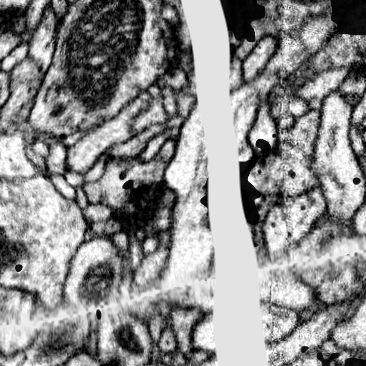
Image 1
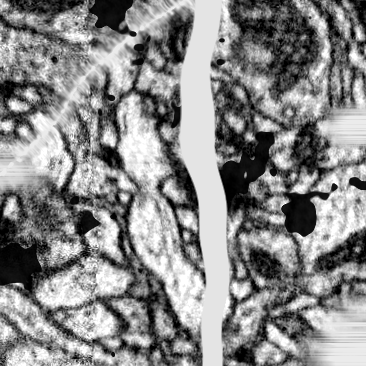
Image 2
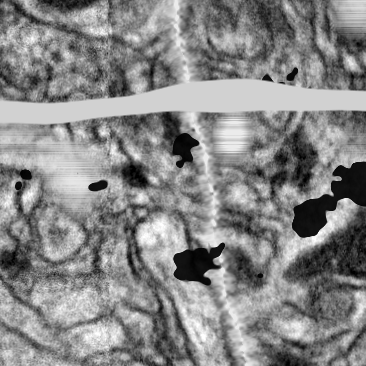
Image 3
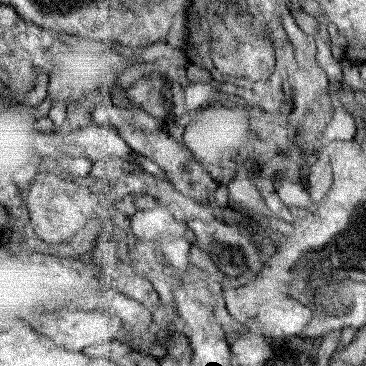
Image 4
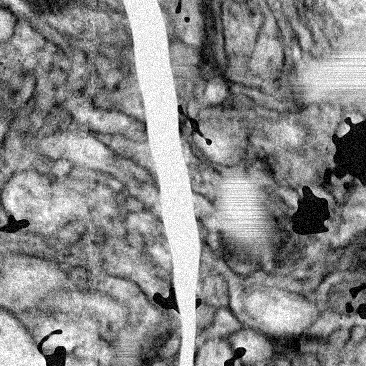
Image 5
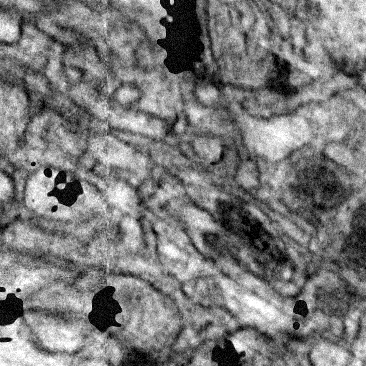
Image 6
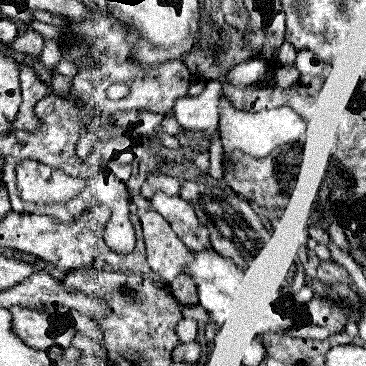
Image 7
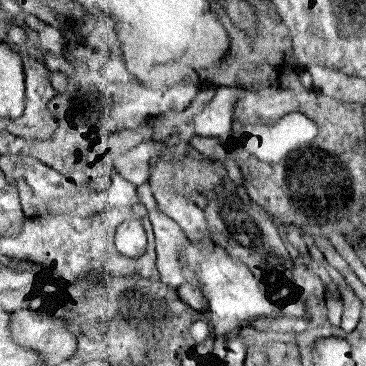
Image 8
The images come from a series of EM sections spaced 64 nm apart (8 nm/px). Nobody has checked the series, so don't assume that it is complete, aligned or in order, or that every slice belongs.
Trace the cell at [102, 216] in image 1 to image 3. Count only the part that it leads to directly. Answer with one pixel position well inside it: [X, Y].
[270, 208]

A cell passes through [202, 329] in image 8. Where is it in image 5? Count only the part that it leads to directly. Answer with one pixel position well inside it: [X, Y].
[172, 344]

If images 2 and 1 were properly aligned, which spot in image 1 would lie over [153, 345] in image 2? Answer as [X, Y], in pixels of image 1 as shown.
[175, 355]

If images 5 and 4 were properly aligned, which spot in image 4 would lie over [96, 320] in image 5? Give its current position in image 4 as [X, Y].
[107, 319]

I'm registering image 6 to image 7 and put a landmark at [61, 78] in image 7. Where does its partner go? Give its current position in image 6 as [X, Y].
[67, 81]

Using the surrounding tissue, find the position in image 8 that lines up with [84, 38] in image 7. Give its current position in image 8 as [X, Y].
[88, 40]

